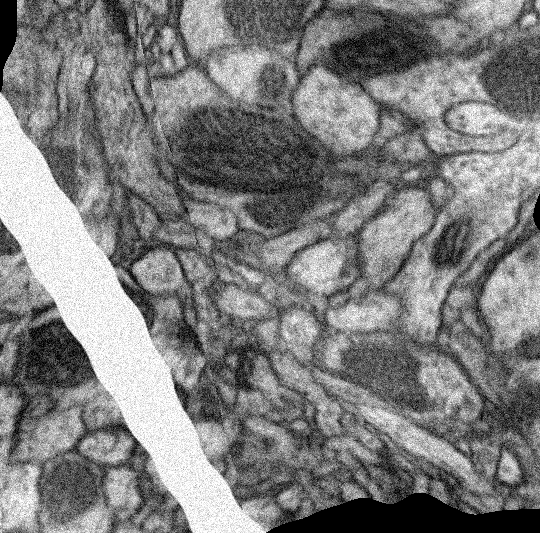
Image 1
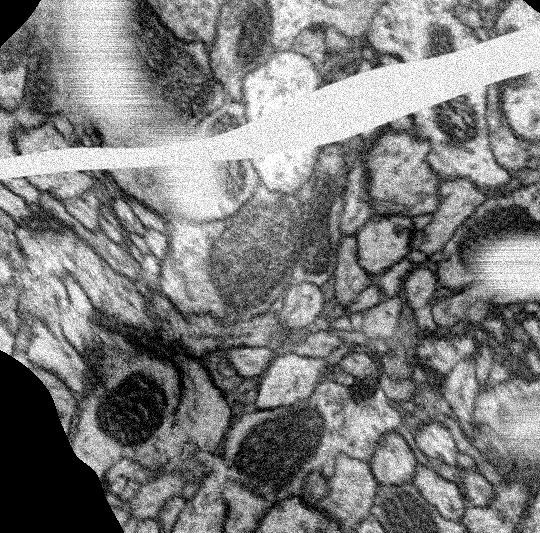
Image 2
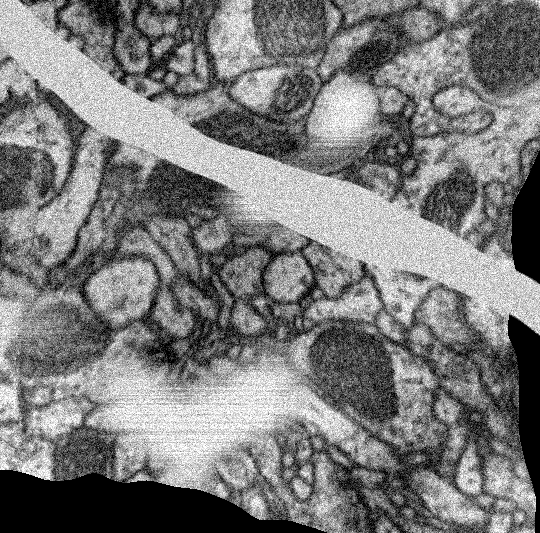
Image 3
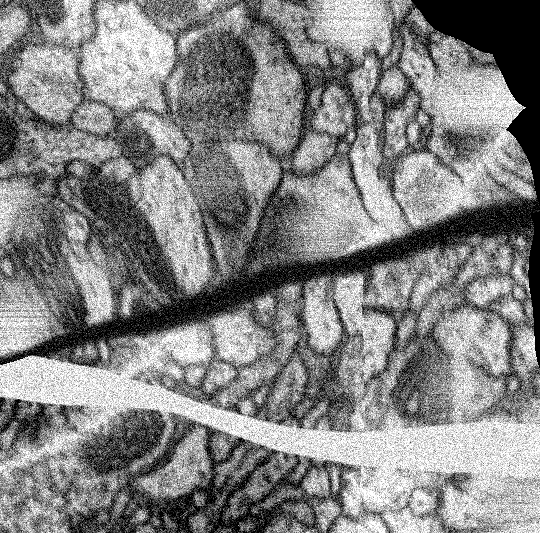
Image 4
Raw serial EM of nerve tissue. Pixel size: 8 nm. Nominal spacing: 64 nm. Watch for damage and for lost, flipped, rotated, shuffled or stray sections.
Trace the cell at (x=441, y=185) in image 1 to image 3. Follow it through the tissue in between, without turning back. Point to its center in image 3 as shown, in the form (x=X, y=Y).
(x=408, y=167)

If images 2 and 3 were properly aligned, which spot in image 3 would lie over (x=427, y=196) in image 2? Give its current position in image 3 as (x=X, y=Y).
(x=341, y=279)

